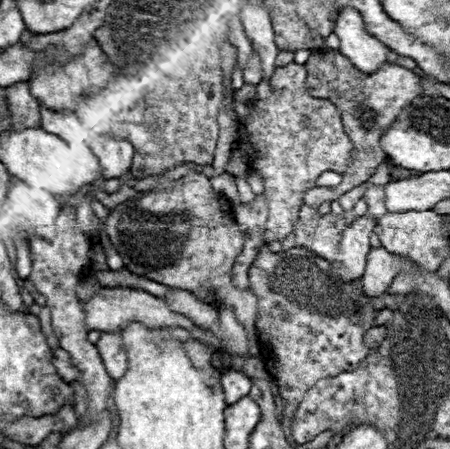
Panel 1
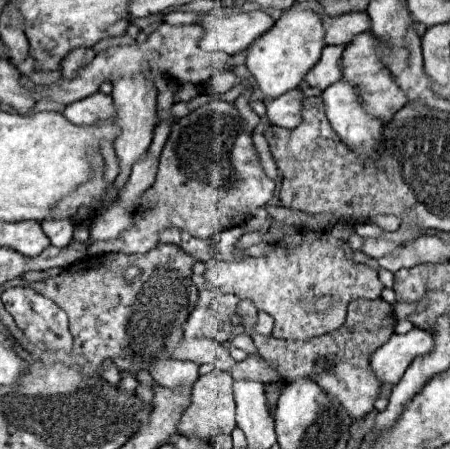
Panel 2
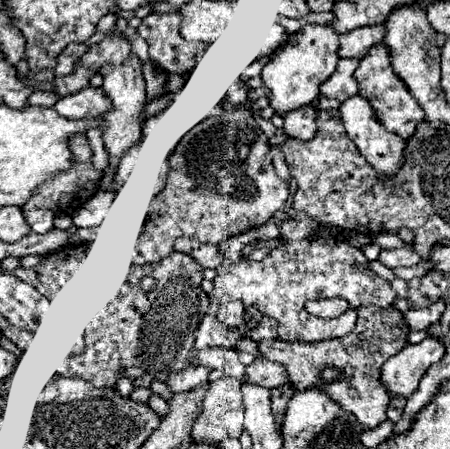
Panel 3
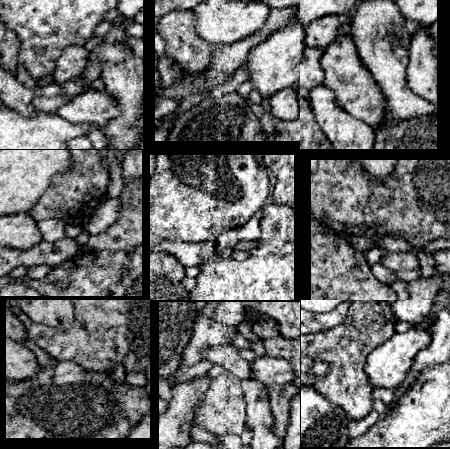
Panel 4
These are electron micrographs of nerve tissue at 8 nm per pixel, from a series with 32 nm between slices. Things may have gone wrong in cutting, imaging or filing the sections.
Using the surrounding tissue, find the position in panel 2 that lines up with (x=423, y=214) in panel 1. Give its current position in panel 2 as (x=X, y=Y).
(x=231, y=418)

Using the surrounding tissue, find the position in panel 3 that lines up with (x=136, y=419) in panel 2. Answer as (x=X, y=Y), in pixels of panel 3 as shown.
(x=148, y=427)

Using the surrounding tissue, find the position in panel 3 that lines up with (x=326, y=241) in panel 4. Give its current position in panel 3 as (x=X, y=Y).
(x=326, y=238)

